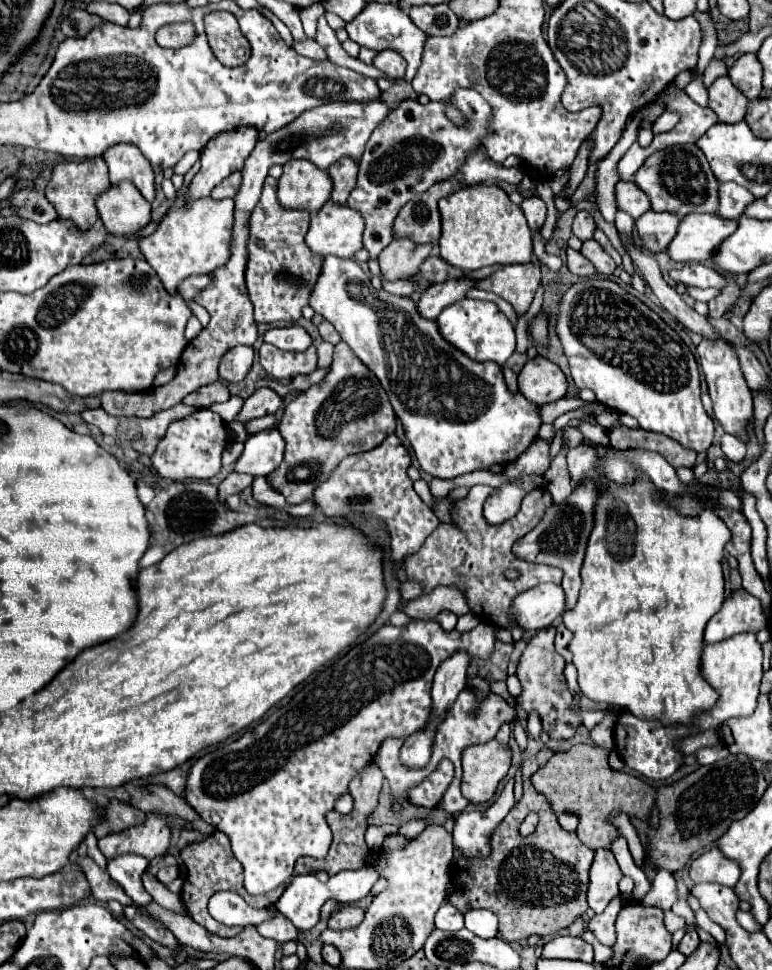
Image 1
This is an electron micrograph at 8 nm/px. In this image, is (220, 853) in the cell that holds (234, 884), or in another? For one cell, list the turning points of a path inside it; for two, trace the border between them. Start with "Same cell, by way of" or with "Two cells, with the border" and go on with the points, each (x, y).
Same cell, by way of (226, 872)

